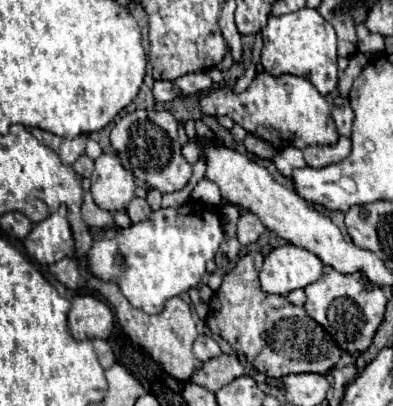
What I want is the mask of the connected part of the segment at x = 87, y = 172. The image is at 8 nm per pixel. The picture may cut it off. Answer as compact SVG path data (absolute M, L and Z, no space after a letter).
M87 154L79 156L79 160L73 162L73 170L75 170L77 174L81 174L83 178L89 178L89 176L93 174L93 160L91 160Z

